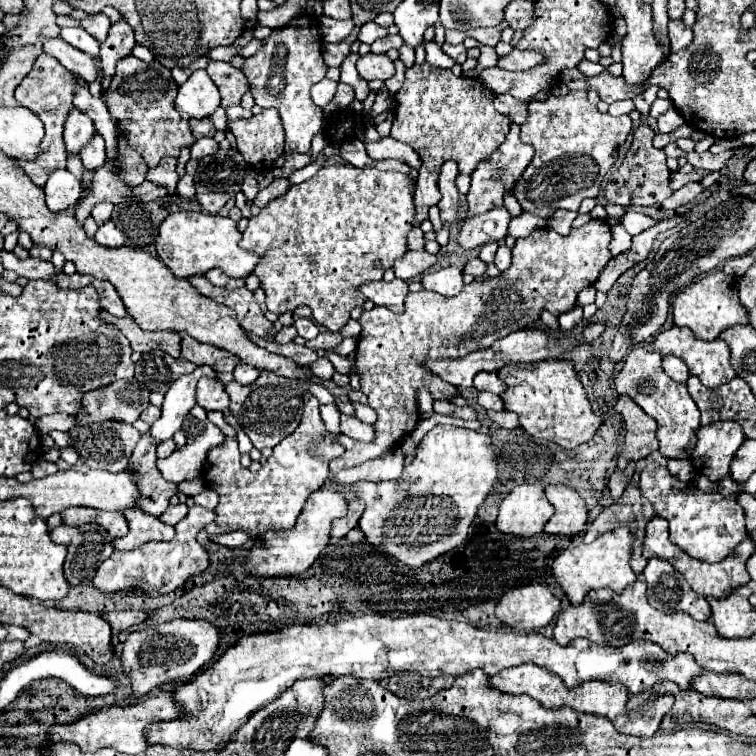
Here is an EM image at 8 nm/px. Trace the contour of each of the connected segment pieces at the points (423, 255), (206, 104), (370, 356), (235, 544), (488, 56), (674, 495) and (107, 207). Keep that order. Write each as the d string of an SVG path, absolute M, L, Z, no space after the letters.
M409 250L401 260L397 260L393 270L395 270L397 278L411 280L411 278L427 272L435 262L437 262L437 258L425 250L419 250L419 252Z
M197 70L189 80L179 86L175 108L187 112L191 118L209 118L221 102L221 94L205 70Z
M589 220L585 226L573 228L569 236L561 236L553 228L537 228L527 238L515 242L513 264L499 278L475 280L475 282L463 286L463 290L453 298L437 296L435 292L429 292L429 290L409 292L407 300L405 300L405 312L401 312L401 314L395 314L383 306L375 306L369 312L365 310L363 316L359 318L359 324L363 330L361 330L357 350L355 350L355 366L357 366L357 374L361 378L361 392L367 394L371 408L379 416L377 422L373 424L375 440L367 444L367 442L357 442L343 434L337 436L337 442L345 446L345 454L331 462L331 474L381 456L389 448L395 448L407 434L411 434L419 422L419 410L417 410L417 390L419 388L423 388L423 386L429 388L435 400L441 400L441 398L449 400L451 396L457 396L455 386L451 386L449 382L441 380L439 376L431 374L427 368L421 366L423 360L459 358L469 352L489 348L495 340L499 340L511 332L535 326L535 320L539 318L541 310L545 310L545 308L555 316L571 310L575 306L577 294L583 288L591 286L599 278L605 264L613 258L609 252L609 240L611 240L611 228L605 220Z
M231 532L231 534L221 534L221 536L211 536L211 540L217 542L217 544L223 544L227 548L241 548L241 546L247 544L249 534L245 534L245 532Z
M481 46L481 56L479 56L479 64L475 66L475 72L479 74L485 68L493 68L497 64L497 54L495 48L491 46Z
M649 462L641 472L641 494L653 504L655 516L669 522L669 540L689 556L703 562L721 562L747 536L745 514L737 504L737 496L719 496L717 492L703 492L695 484L683 484L669 474L667 468Z
M99 202L99 204L93 206L91 216L95 218L97 224L103 224L103 222L107 222L107 220L111 218L111 212L113 212L113 204L109 204L109 202Z

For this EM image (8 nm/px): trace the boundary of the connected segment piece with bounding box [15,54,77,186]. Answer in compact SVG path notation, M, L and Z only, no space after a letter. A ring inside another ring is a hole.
M41 54L37 58L37 62L33 64L33 70L29 72L29 76L25 76L25 80L15 88L17 102L21 102L23 106L29 106L45 124L45 138L41 142L41 156L33 162L17 160L17 164L25 170L25 174L31 178L31 182L37 186L43 186L51 172L65 168L67 150L63 144L63 124L65 124L65 116L69 114L69 108L73 106L75 84L77 84L77 78L71 72L63 70L61 64L57 64L57 60L53 60L53 56Z

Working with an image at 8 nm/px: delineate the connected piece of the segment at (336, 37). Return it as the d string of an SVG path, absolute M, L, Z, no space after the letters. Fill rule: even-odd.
M329 16L321 18L321 36L327 42L341 42L353 32L353 20L333 20Z

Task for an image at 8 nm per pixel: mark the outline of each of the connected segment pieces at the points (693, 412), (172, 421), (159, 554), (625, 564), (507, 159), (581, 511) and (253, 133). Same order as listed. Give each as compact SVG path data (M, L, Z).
M635 348L625 358L623 370L615 376L615 388L619 394L631 396L635 404L639 404L651 418L657 420L657 440L659 452L665 458L681 458L689 460L695 448L697 436L695 430L699 428L699 410L695 408L693 398L687 392L685 384L671 380L661 368L661 354L645 348Z
M197 366L195 372L185 374L171 384L169 392L165 394L163 408L161 408L163 414L149 428L149 436L155 444L161 444L161 442L173 438L173 434L177 430L181 430L189 410L197 404L195 386L201 376L215 376L215 370L205 368L205 366Z
M201 506L189 508L189 514L175 524L173 540L157 542L157 544L149 542L131 552L113 552L111 558L101 562L91 584L103 594L113 594L121 590L141 590L141 594L145 594L147 598L155 598L155 596L175 592L187 582L189 576L203 572L209 566L207 552L197 542L197 534L201 528L205 528L213 520L215 520L215 512L205 510Z
M615 528L613 532L605 532L591 544L575 542L571 548L561 552L557 560L553 562L553 576L557 584L563 588L565 596L571 604L581 604L583 596L587 596L589 590L599 588L611 588L613 592L621 594L621 590L637 580L629 566L629 552L631 552L633 534L629 528Z
M511 124L505 142L501 144L501 148L497 148L497 154L493 152L487 158L487 162L481 160L481 164L477 164L477 168L471 174L471 188L467 192L467 204L469 204L467 218L473 218L473 216L483 214L483 212L489 212L489 210L493 210L497 206L503 206L505 194L513 192L515 182L521 178L521 174L529 166L529 160L533 160L533 152L535 152L533 146L523 144L519 140L519 126L517 124Z
M547 486L547 500L553 504L555 514L545 524L543 532L557 536L577 536L587 524L587 508L581 496L565 486Z
M275 108L263 110L249 120L233 120L229 130L237 140L237 150L257 172L269 172L275 160L283 154L285 132Z

